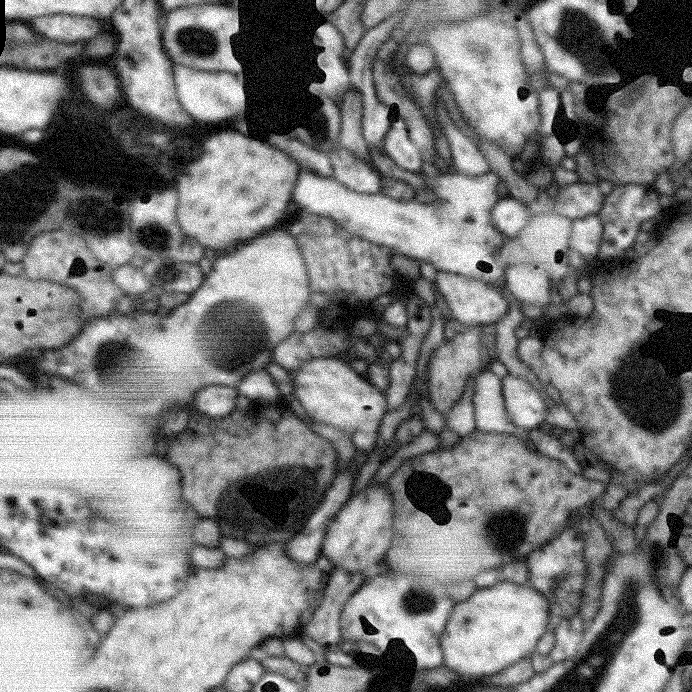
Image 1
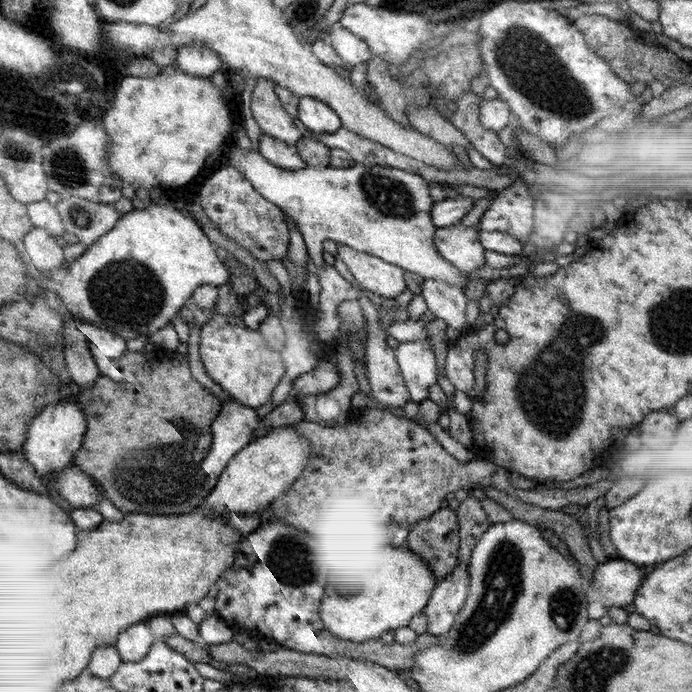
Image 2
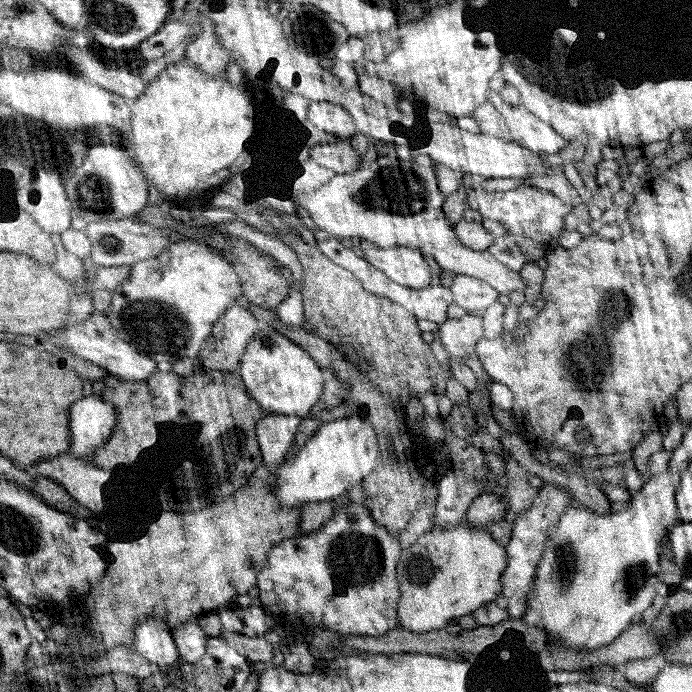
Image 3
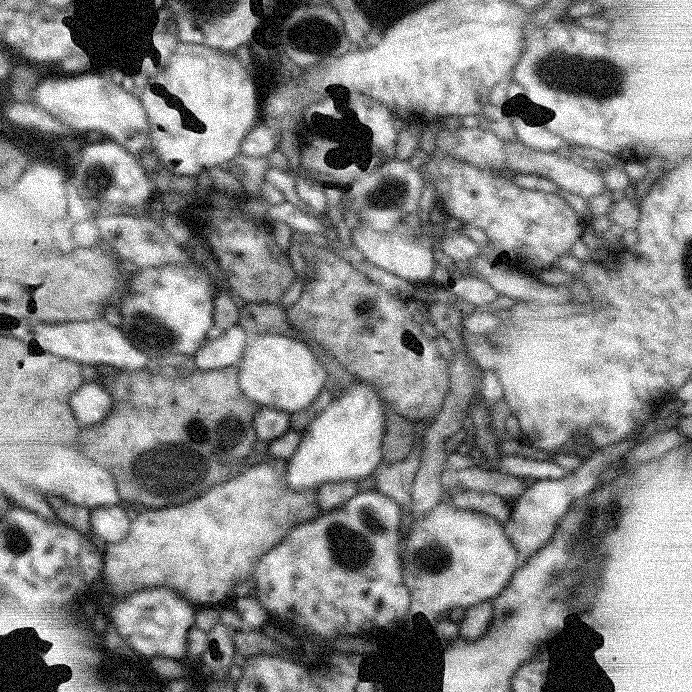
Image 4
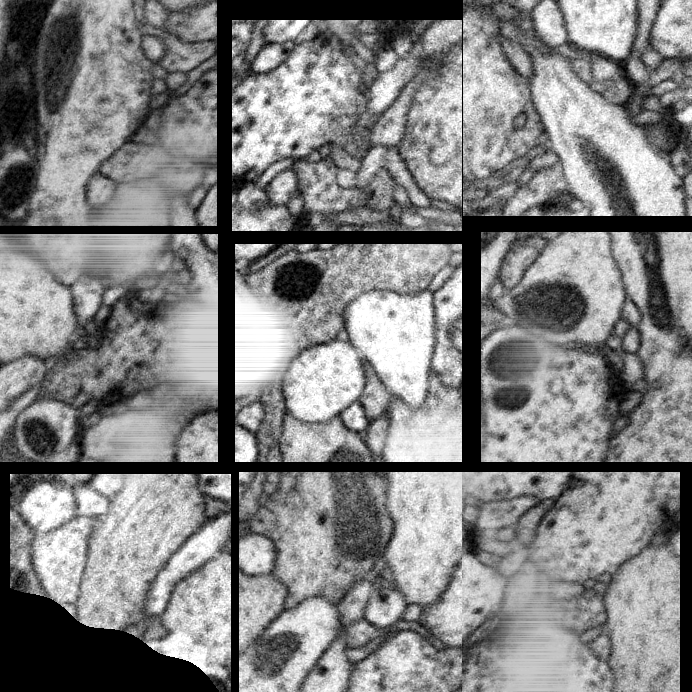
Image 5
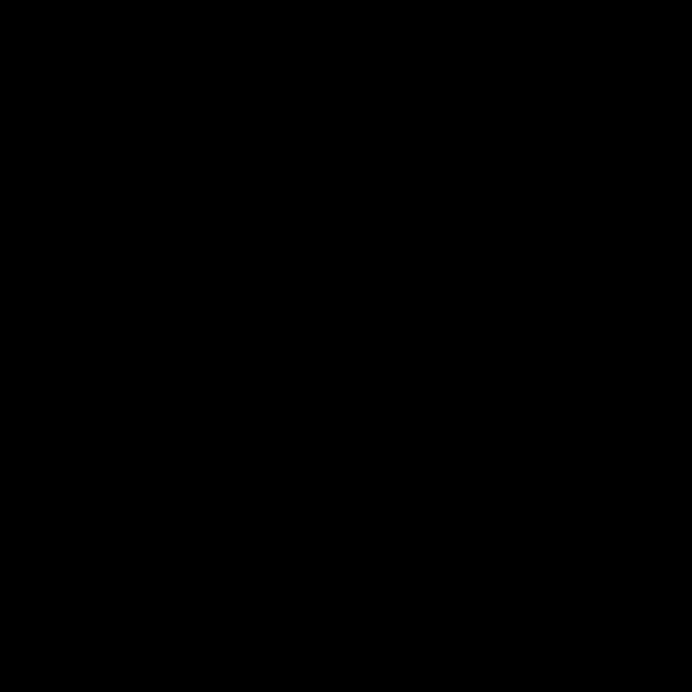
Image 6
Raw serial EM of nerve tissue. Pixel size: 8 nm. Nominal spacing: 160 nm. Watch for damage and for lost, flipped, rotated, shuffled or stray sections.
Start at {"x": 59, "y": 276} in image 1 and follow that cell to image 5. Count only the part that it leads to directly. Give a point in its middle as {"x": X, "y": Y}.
{"x": 61, "y": 557}

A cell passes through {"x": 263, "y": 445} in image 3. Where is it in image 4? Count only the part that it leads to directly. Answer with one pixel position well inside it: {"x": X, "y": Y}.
{"x": 269, "y": 424}

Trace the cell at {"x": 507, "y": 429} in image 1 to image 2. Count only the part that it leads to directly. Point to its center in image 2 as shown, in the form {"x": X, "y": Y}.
{"x": 387, "y": 386}

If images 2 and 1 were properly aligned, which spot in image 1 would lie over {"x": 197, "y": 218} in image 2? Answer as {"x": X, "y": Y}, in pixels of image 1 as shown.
{"x": 290, "y": 259}

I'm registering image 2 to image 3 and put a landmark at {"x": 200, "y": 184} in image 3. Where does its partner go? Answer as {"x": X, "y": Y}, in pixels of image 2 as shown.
{"x": 183, "y": 163}

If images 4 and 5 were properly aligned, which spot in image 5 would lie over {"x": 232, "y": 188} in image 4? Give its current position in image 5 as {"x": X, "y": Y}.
{"x": 117, "y": 333}

